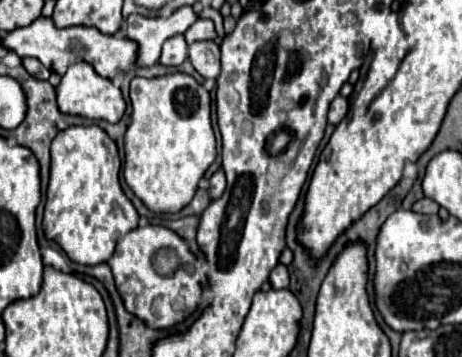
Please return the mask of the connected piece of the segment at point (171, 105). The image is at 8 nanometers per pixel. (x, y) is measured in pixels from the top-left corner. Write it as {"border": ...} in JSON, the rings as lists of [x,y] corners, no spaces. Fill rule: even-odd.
{"border":[[[189,74],[131,80],[131,124],[124,136],[123,178],[133,194],[153,212],[185,208],[203,174],[217,156],[211,128],[211,96]]]}

